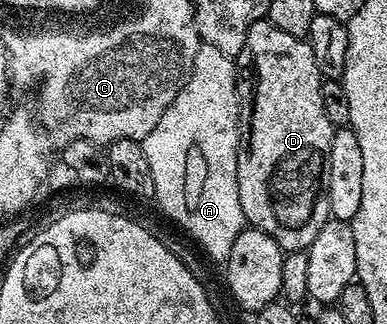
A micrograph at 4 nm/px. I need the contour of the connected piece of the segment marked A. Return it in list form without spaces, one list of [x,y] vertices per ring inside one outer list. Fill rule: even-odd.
[[[202,45],[183,89],[142,141],[153,177],[155,201],[160,202],[161,209],[208,259],[220,264],[230,257],[234,237],[246,226],[242,201],[238,201],[240,98],[236,92],[237,78],[233,56]]]

